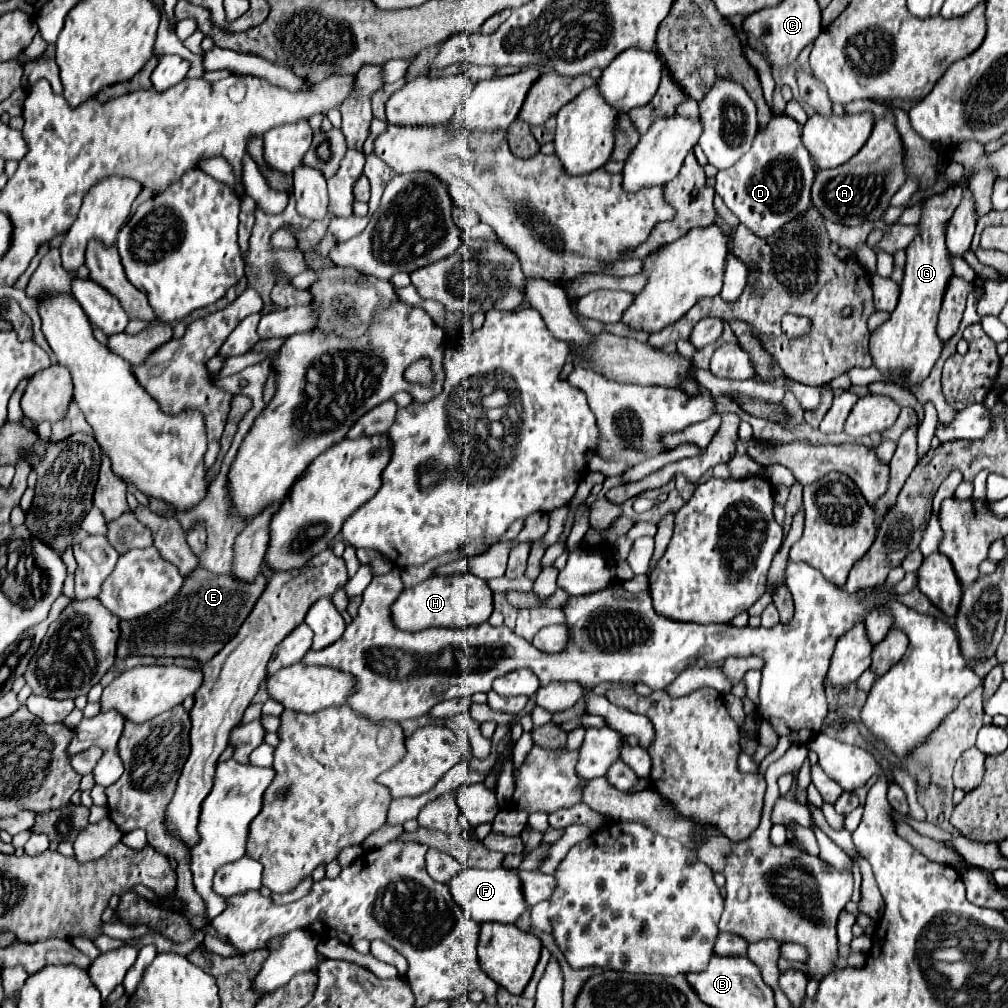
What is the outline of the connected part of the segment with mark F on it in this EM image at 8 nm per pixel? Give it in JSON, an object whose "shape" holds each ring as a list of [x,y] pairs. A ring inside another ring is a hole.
{"shape":[[[466,867],[448,883],[448,887],[450,887],[454,901],[460,905],[460,909],[466,915],[470,915],[478,925],[514,923],[526,909],[526,901],[524,901],[524,895],[520,889],[520,879],[518,879],[516,871],[506,871],[506,869],[482,871],[482,869]]]}

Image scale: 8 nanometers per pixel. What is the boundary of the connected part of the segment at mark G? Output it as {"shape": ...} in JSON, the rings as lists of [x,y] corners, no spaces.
{"shape":[[[962,185],[948,189],[942,195],[934,195],[926,199],[922,205],[920,217],[920,231],[914,241],[906,247],[906,265],[904,265],[904,279],[900,285],[900,301],[890,319],[880,325],[870,337],[870,353],[874,365],[886,373],[890,369],[902,367],[908,369],[908,377],[904,379],[902,387],[910,383],[918,383],[928,377],[930,369],[940,357],[942,341],[936,339],[936,323],[942,305],[944,291],[948,287],[948,279],[954,277],[950,265],[950,251],[946,247],[946,223],[950,221],[952,213],[956,211],[962,197]]]}

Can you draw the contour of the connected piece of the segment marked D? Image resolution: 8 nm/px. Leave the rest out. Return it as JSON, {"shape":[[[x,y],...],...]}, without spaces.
{"shape":[[[784,115],[772,117],[768,127],[758,131],[752,149],[734,167],[716,175],[714,191],[742,225],[758,237],[768,237],[810,207],[812,181],[812,159],[802,145],[800,125]]]}

